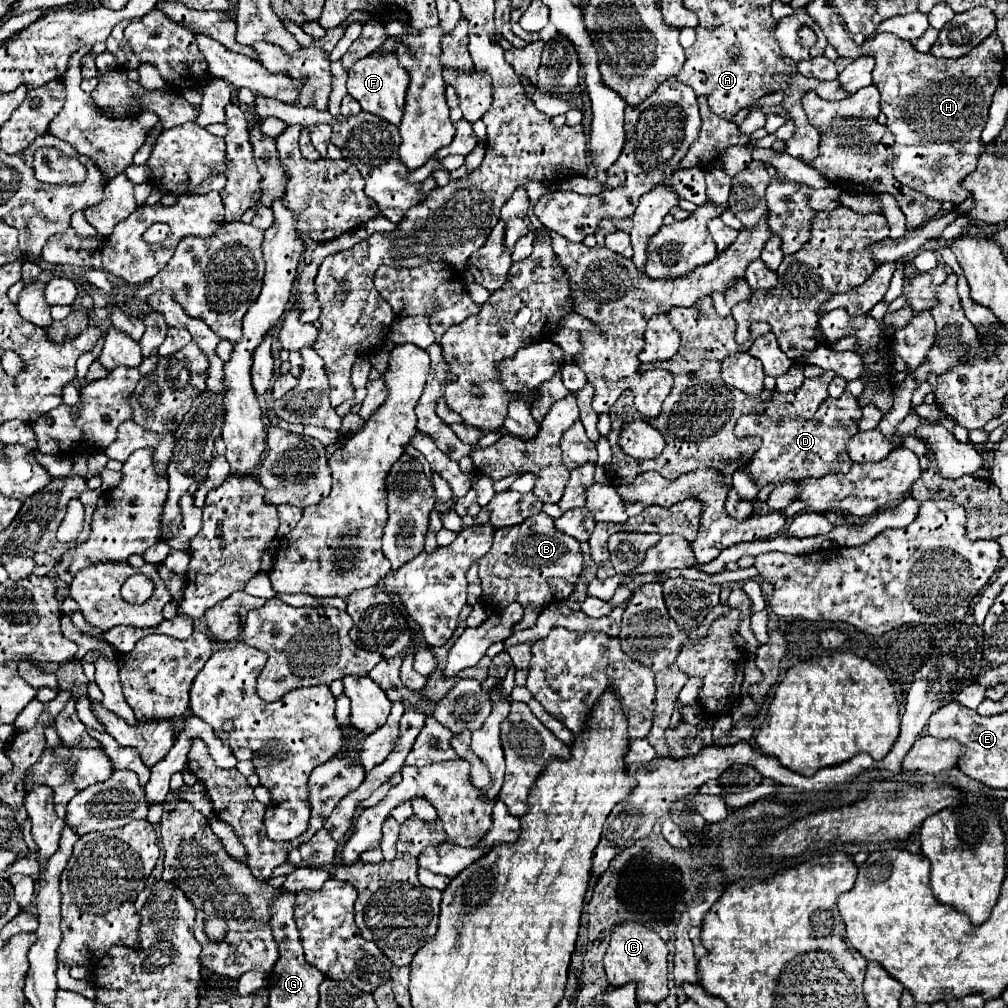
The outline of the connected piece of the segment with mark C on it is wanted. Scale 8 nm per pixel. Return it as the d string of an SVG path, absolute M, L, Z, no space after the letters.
M625 923L619 925L613 935L611 935L611 943L609 949L605 953L605 971L607 971L607 979L611 987L621 987L629 981L633 981L637 985L637 1001L645 1001L645 1003L661 1003L667 995L667 945L663 943L663 939L639 925L639 923Z

